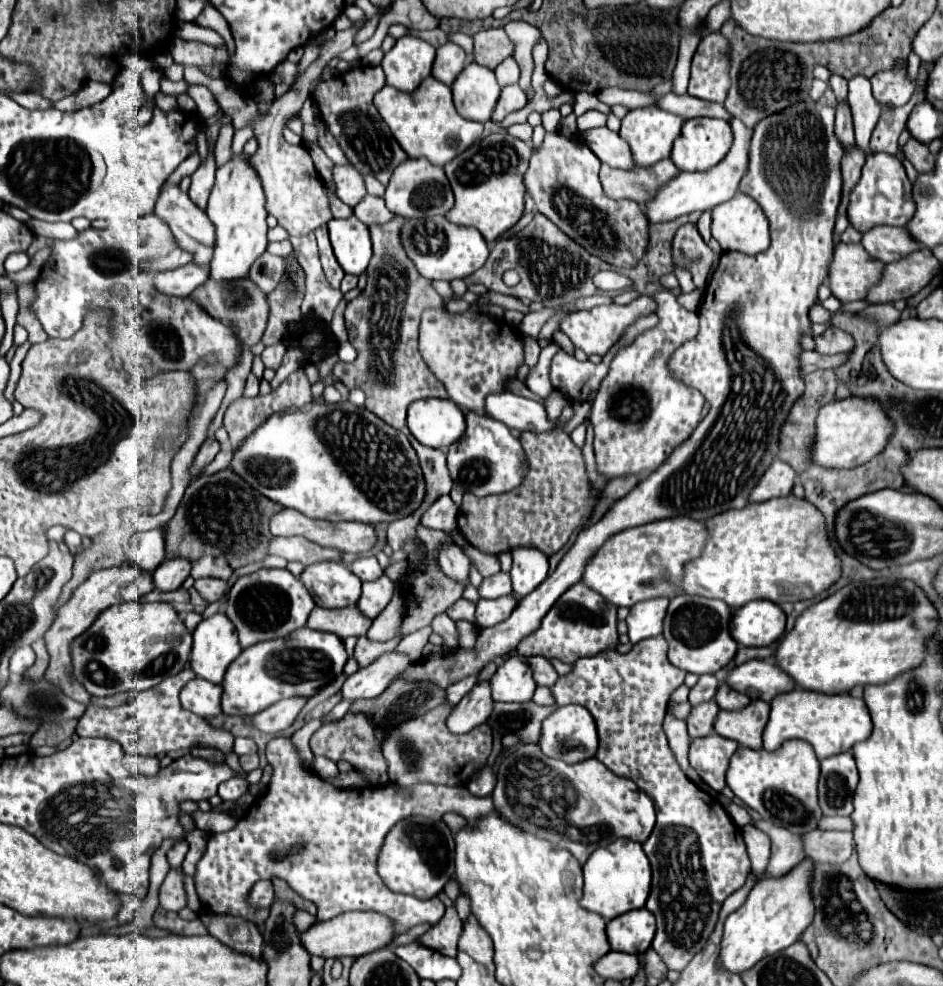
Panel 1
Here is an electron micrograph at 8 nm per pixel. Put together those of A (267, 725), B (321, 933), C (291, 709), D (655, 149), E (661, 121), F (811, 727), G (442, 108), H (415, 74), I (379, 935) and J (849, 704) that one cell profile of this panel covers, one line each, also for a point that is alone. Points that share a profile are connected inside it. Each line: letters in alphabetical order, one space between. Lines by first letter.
A C
B I
D E
F J
G
H

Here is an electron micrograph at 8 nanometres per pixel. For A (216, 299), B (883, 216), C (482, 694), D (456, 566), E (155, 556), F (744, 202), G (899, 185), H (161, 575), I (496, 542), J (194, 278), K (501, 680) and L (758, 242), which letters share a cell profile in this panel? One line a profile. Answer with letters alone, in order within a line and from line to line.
A
B G
C
D
E
F L
H
I
J
K

